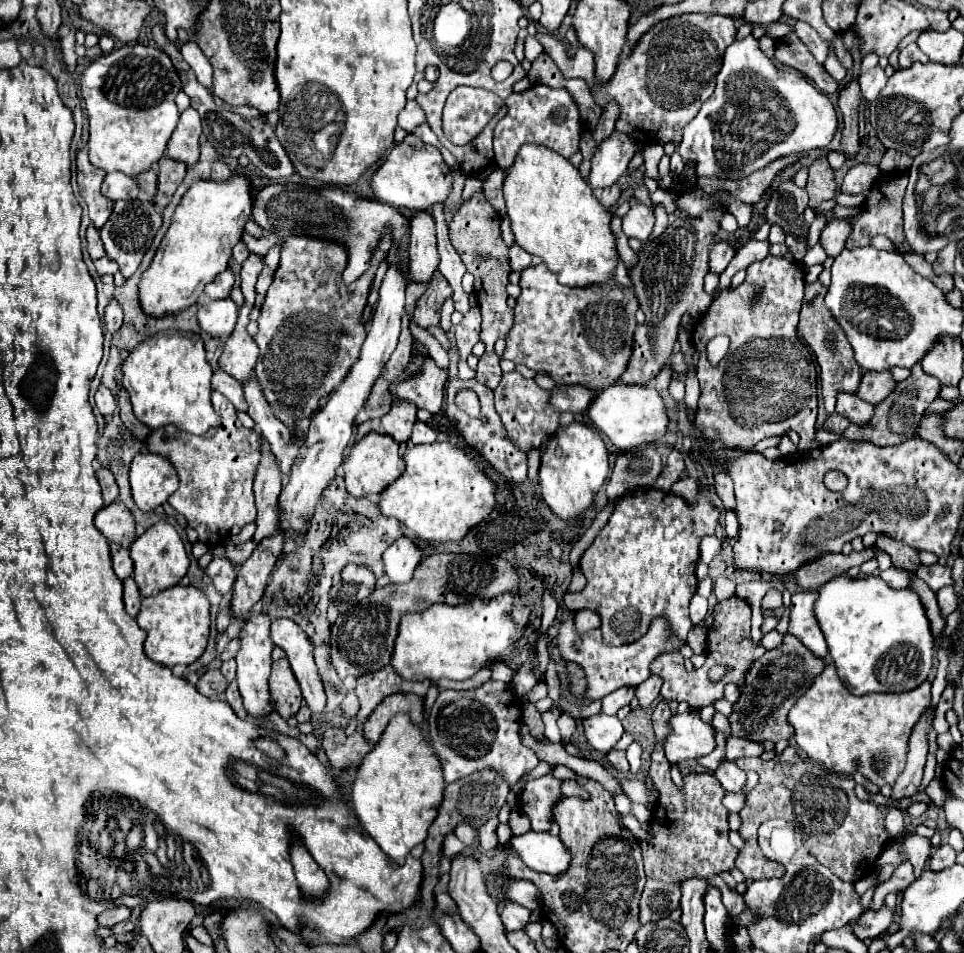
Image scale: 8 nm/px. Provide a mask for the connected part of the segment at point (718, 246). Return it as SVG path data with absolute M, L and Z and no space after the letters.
M716 241L710 249L710 271L722 273L732 257L734 257L734 247L730 245L730 241Z

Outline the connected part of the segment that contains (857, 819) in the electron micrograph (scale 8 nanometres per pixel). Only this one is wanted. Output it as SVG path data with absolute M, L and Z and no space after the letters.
M788 745L782 755L776 755L770 761L752 757L738 759L736 765L744 767L744 771L754 769L760 775L758 785L746 795L746 805L740 811L742 825L738 833L744 839L744 847L738 851L736 867L746 879L782 877L782 865L766 859L758 847L758 827L766 819L774 817L796 823L804 833L804 845L808 845L808 851L842 881L856 883L876 869L876 861L886 849L890 835L884 827L882 815L876 811L876 805L856 797L852 777L836 775L822 765L800 757L794 745Z

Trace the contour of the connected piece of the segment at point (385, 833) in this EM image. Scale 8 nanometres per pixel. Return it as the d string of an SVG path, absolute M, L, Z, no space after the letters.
M394 715L382 733L376 747L362 759L360 767L356 769L356 779L352 783L352 809L362 825L364 831L370 833L370 837L382 847L384 853L390 853L390 857L402 865L410 849L426 839L426 831L430 823L436 817L438 805L442 801L442 791L446 783L442 777L442 767L436 757L436 751L424 741L420 727L410 725L408 715Z

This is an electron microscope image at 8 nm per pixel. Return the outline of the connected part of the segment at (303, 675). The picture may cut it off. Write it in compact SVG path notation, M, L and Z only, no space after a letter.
M278 617L272 621L270 637L274 645L286 651L292 671L302 687L302 695L310 711L314 715L322 715L326 709L326 693L322 687L322 679L318 675L318 667L314 663L312 641L300 629L300 625L296 625L296 621L288 617Z

